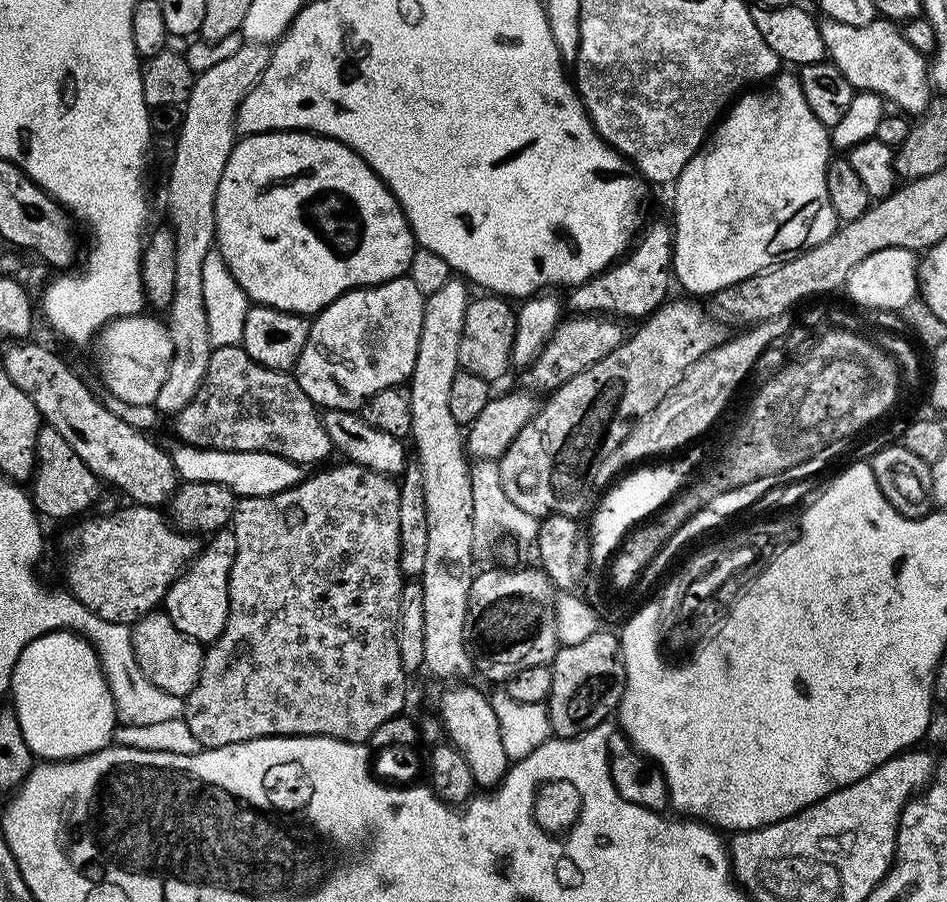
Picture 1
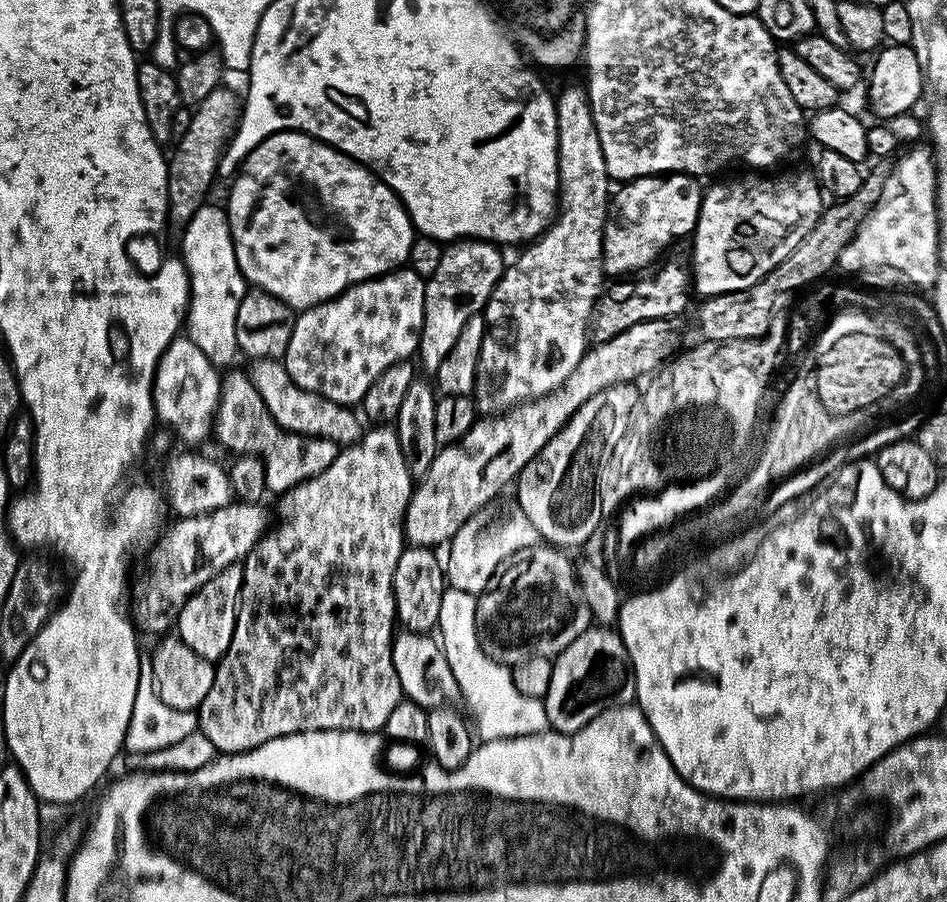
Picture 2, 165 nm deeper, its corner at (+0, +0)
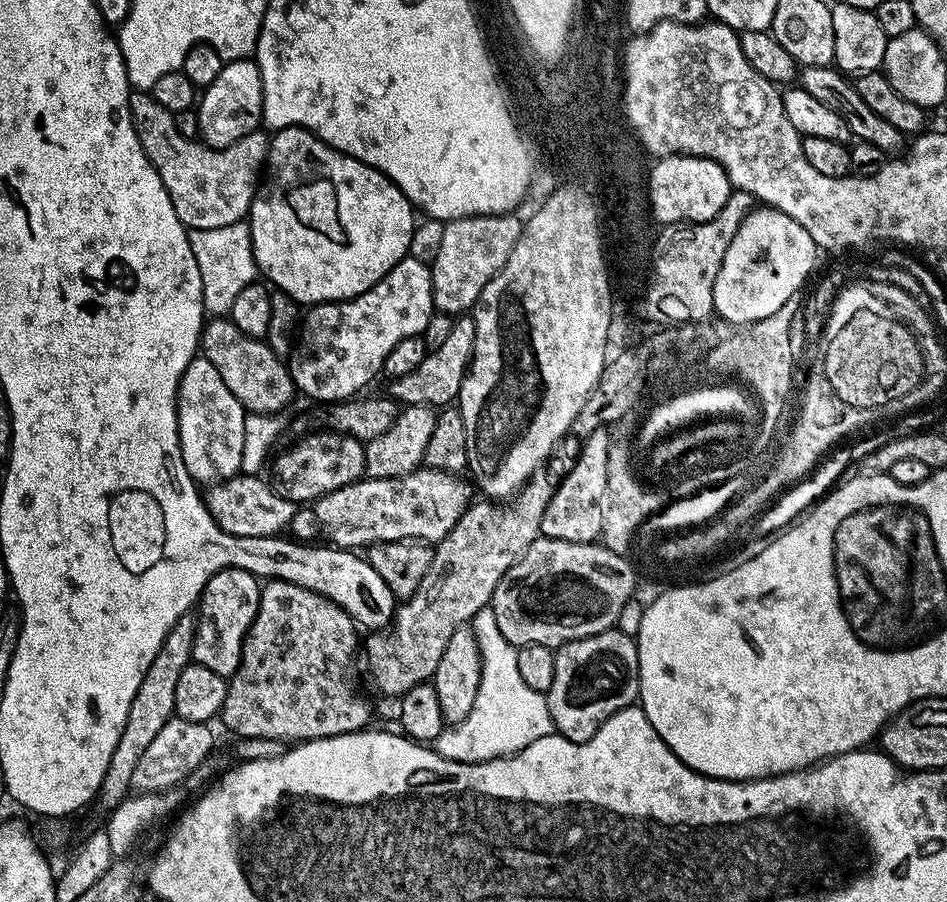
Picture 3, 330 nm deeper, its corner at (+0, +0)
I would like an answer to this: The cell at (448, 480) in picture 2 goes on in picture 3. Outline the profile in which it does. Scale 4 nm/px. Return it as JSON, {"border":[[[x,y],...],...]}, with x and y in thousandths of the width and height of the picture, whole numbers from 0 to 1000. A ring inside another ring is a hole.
{"border":[[[445,517],[428,528],[381,530],[373,537],[366,537],[348,548],[336,551],[335,554],[328,555],[327,561],[318,562],[306,588],[316,600],[329,601],[336,596],[333,594],[343,594],[347,604],[369,610],[384,610],[394,603],[407,603],[417,599],[464,601],[499,558],[499,538],[493,531],[486,531],[490,530],[451,517]]]}

